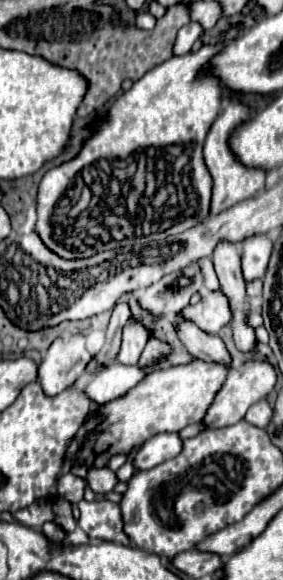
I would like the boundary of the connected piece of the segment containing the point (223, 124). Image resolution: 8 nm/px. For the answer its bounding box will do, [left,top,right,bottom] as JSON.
[204,100,266,216]

